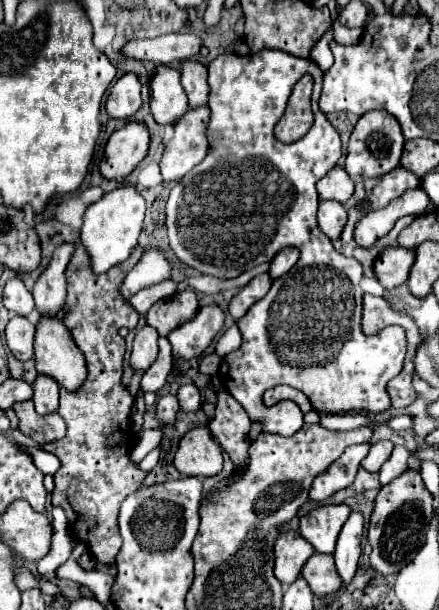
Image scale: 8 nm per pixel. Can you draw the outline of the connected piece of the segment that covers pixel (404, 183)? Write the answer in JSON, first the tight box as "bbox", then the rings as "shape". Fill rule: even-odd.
{"bbox":[358,166,422,212],"shape":[[[396,166],[396,170],[384,174],[376,182],[372,192],[362,202],[358,202],[358,206],[362,208],[362,212],[380,210],[380,208],[388,206],[388,202],[392,202],[394,198],[400,198],[404,192],[420,188],[420,182],[422,180],[416,174],[412,174],[408,168]]]}

